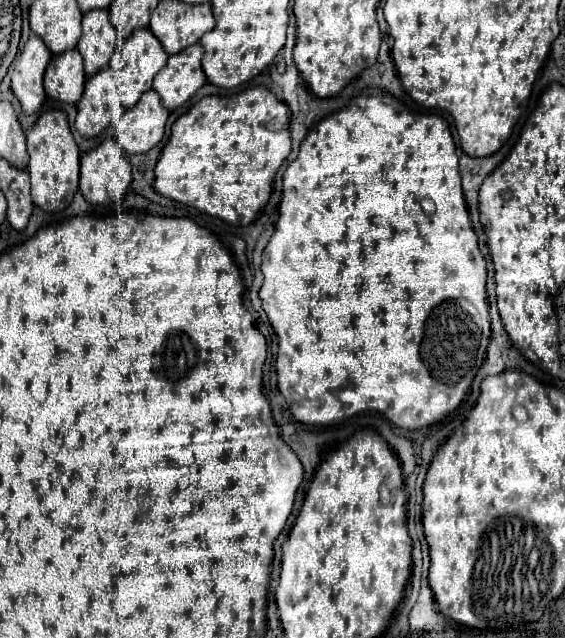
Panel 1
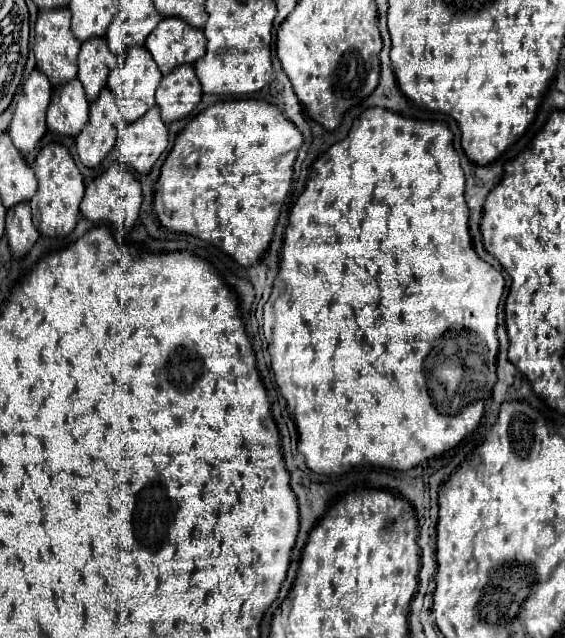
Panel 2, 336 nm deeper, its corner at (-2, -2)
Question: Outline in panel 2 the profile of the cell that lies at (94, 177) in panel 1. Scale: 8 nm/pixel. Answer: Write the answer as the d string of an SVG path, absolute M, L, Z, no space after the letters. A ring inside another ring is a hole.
M115 161L109 165L105 173L101 173L87 185L85 197L81 201L81 215L89 221L109 221L109 224L118 230L131 231L139 219L141 201L143 201L141 183L129 171L125 171L121 163Z

